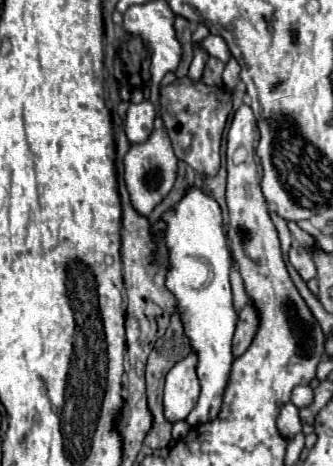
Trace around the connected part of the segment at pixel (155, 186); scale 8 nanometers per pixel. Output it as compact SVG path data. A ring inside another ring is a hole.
M155 117L155 127L153 127L153 133L149 135L149 139L143 143L131 145L125 155L125 183L127 183L129 195L131 195L133 207L141 215L149 215L153 211L153 207L157 203L161 203L161 199L171 191L175 177L177 177L177 157L173 153L173 147L165 133L165 125L163 125L161 117Z

